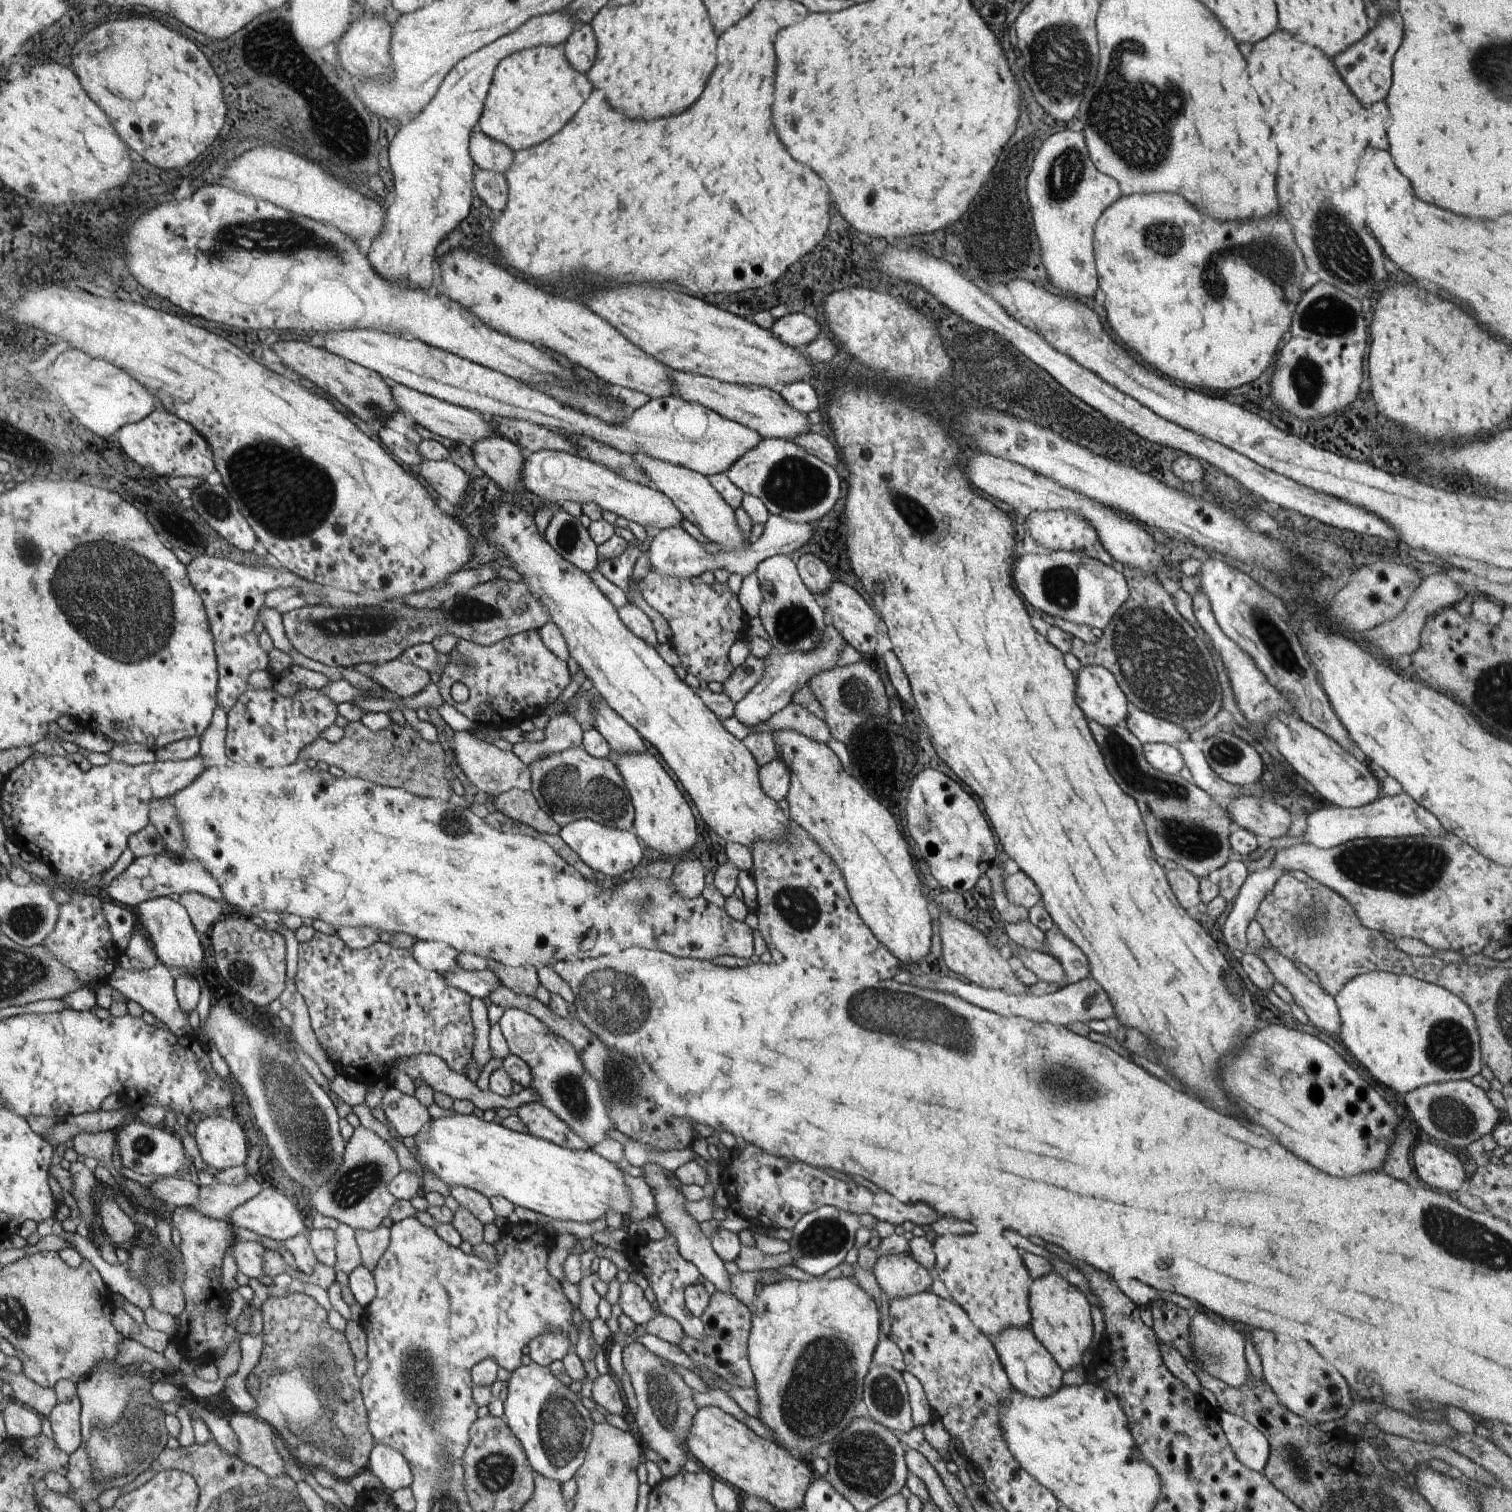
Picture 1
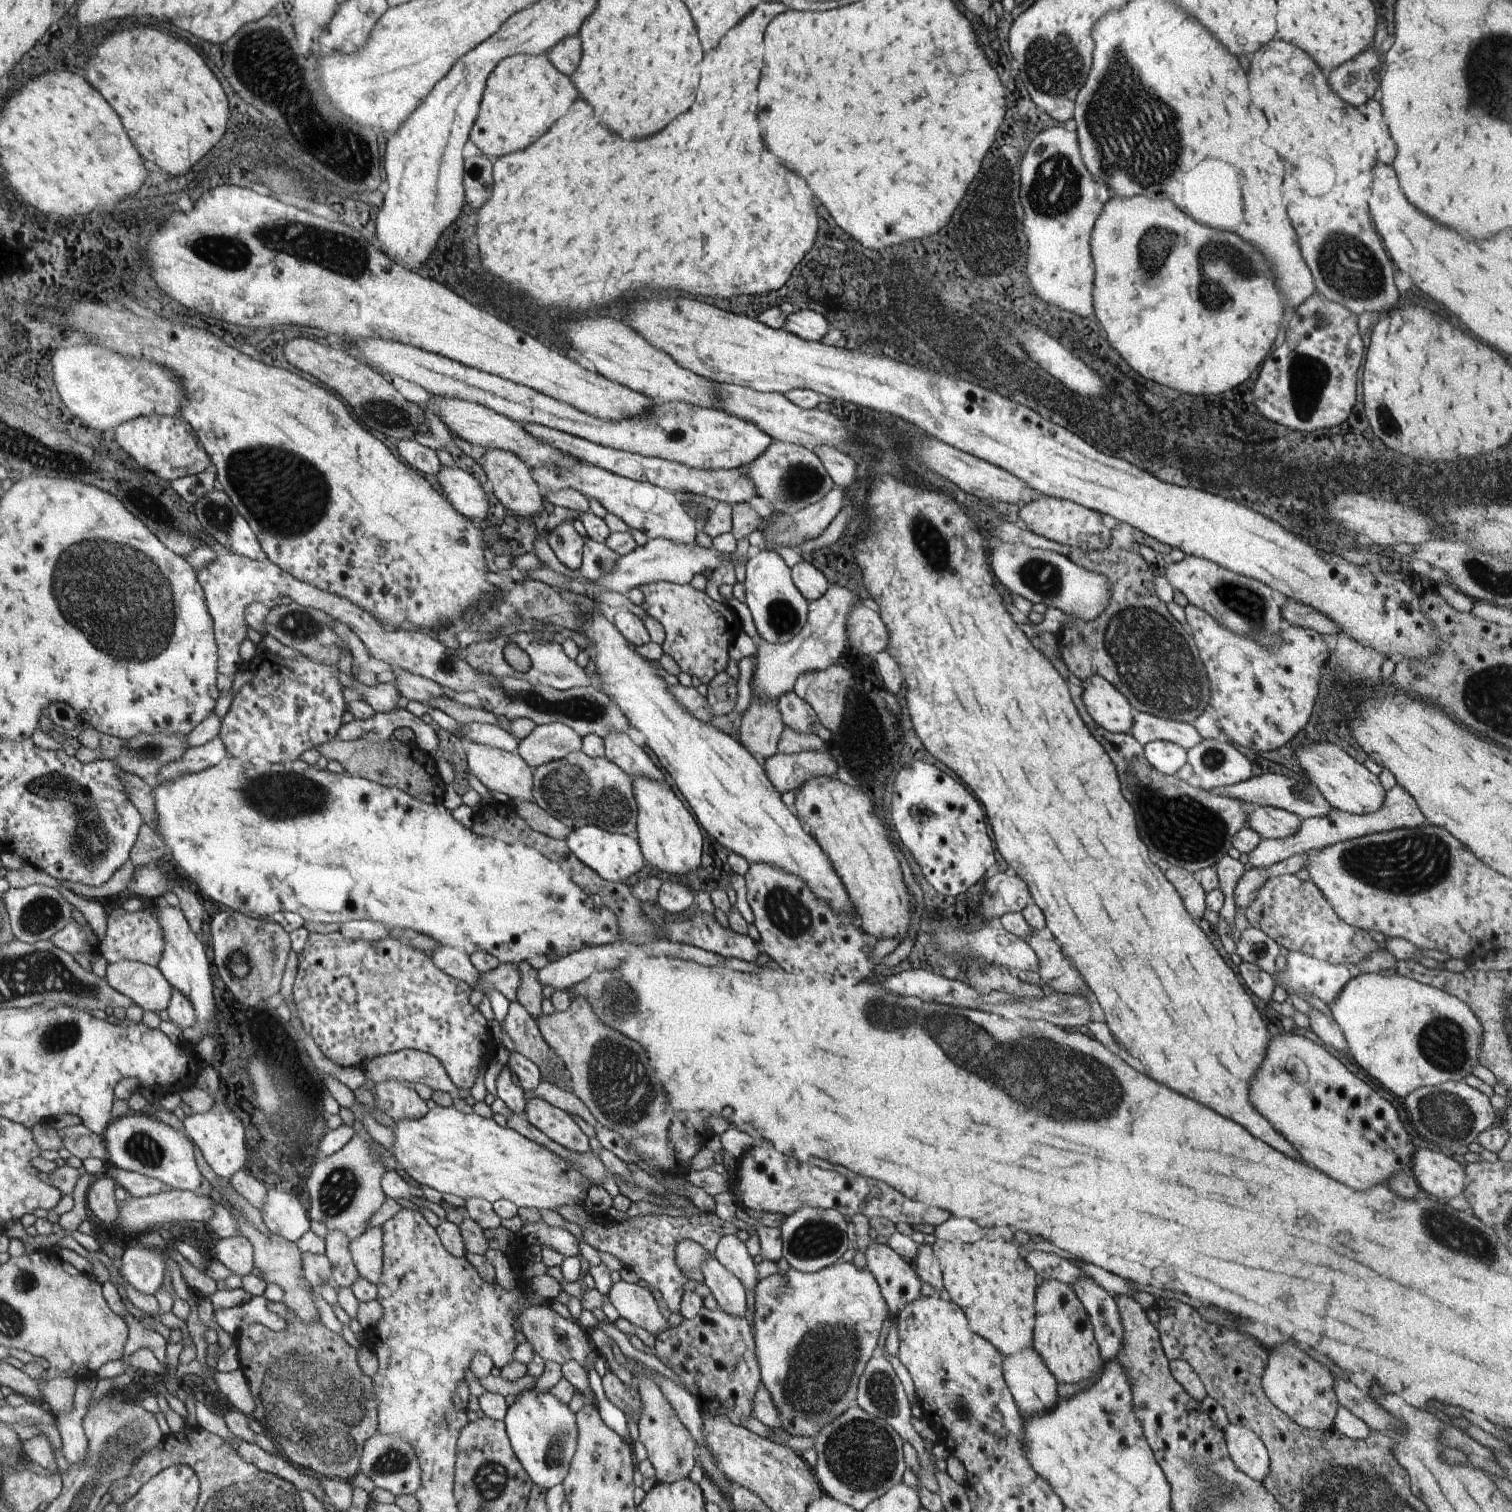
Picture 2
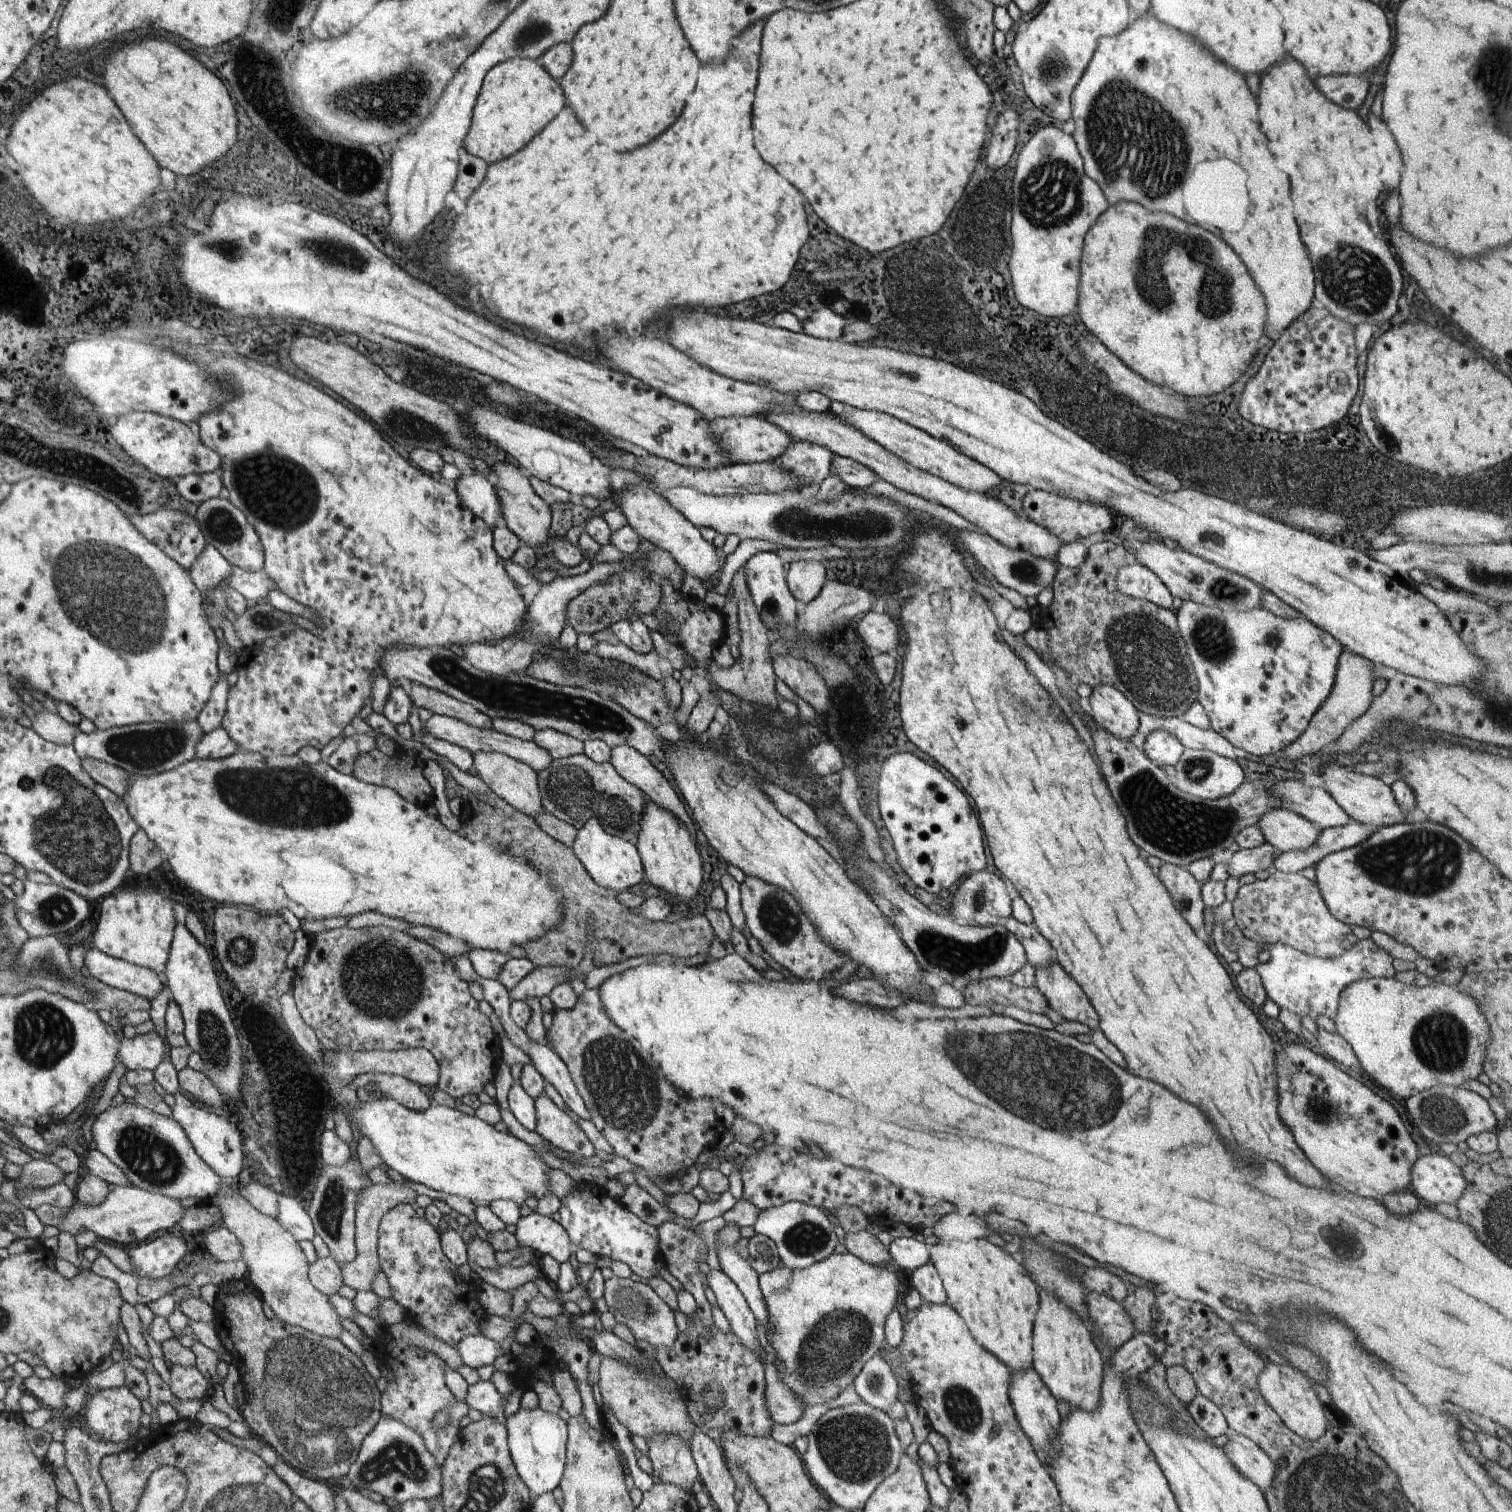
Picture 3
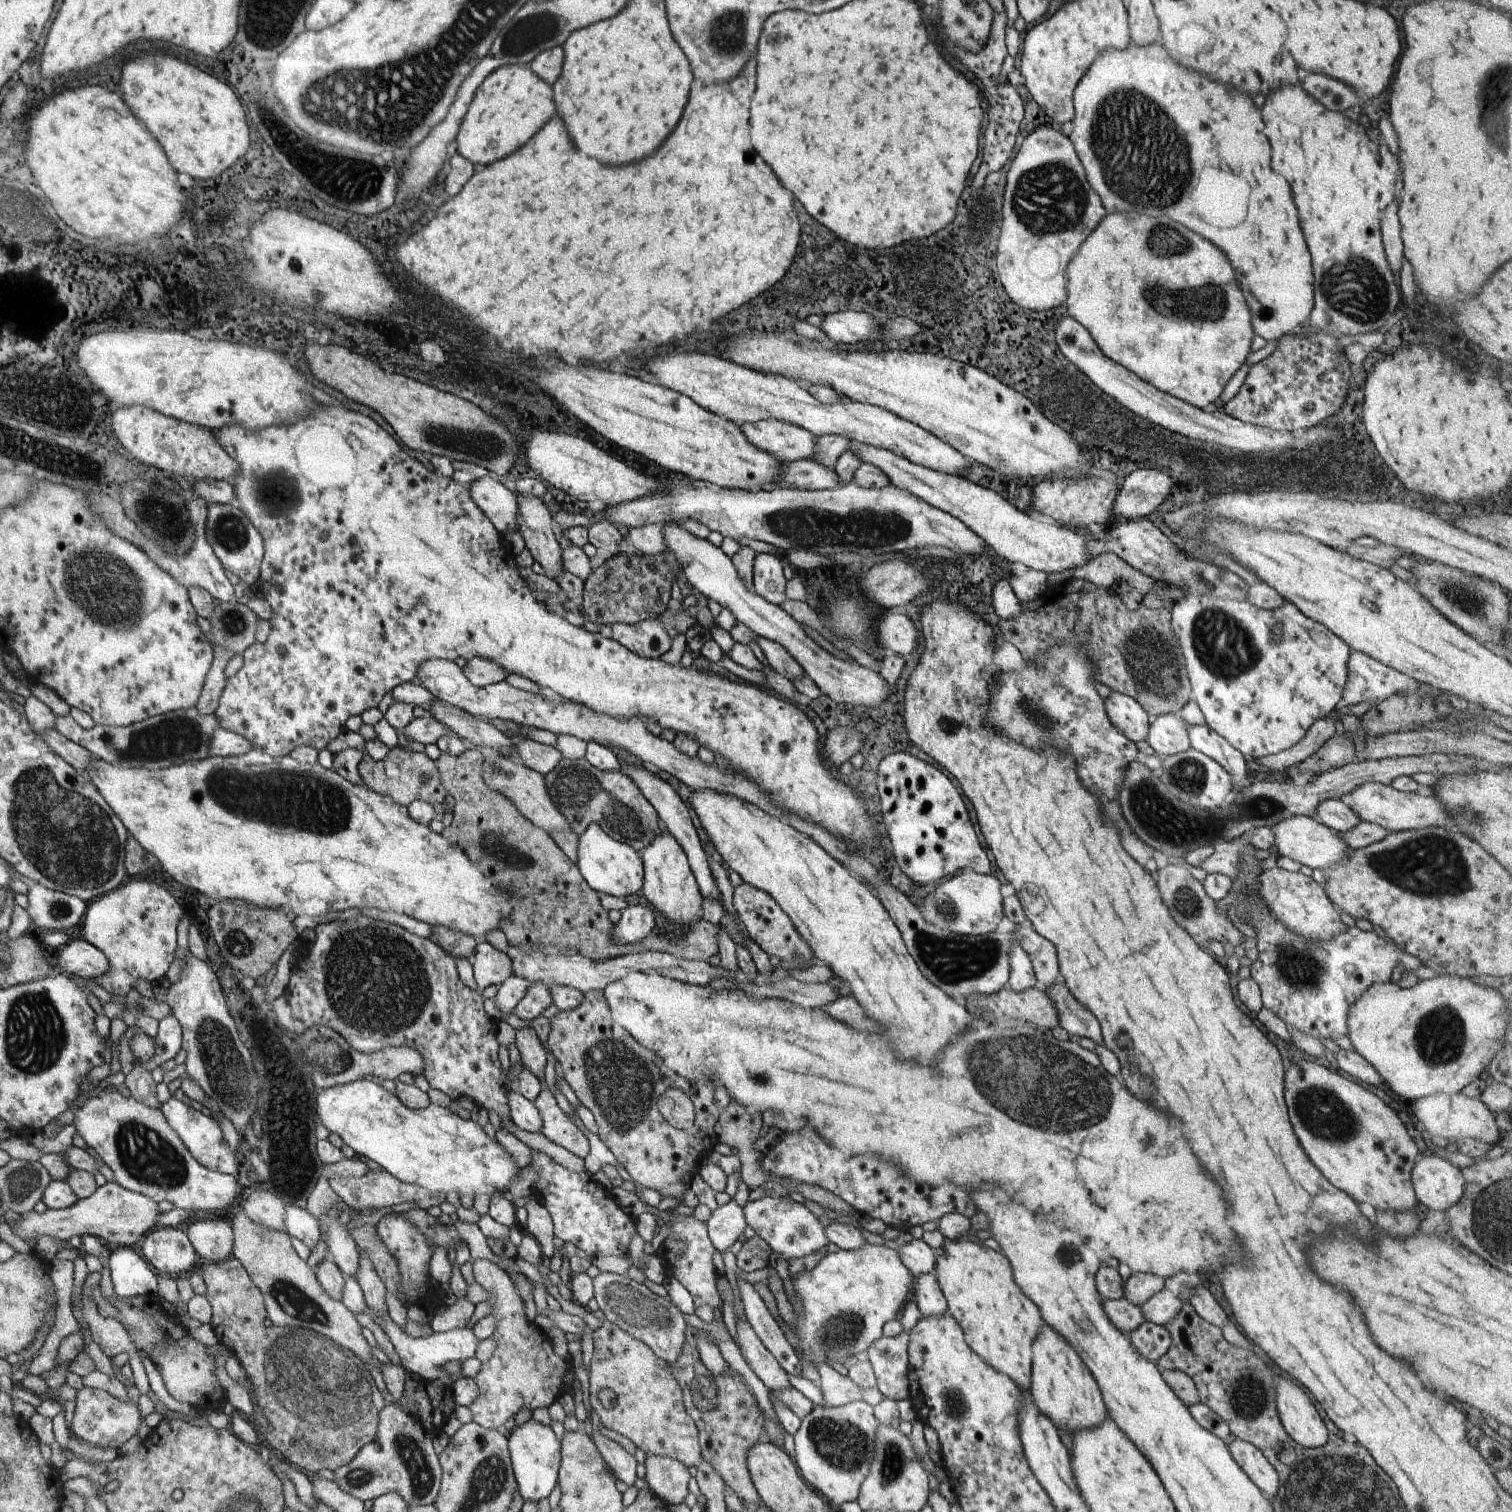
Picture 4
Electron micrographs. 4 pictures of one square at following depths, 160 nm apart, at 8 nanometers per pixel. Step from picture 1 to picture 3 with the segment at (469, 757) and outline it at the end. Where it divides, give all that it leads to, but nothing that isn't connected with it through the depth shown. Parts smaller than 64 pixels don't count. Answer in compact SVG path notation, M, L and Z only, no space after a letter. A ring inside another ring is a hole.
M478 752L473 754L473 773L478 775L492 790L495 798L499 797L512 808L532 817L544 812L542 792L539 788L539 774L527 763L498 752Z

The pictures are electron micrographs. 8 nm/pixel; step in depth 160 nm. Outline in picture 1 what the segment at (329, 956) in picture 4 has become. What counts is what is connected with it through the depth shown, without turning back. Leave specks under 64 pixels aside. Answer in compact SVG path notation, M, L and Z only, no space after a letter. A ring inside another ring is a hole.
M315 931L310 940L299 944L298 963L295 986L305 1000L311 1028L319 1046L328 1054L330 1061L339 1072L350 1075L366 1085L375 1085L383 1078L388 1077L392 1066L395 1066L399 1061L424 1053L436 1055L445 1060L452 1070L463 1075L467 1074L468 1060L472 1058L472 1046L474 1046L474 1026L470 1020L470 1000L472 998L467 992L453 987L442 974L420 966L411 949L399 949L386 942L378 941L367 948L355 950L349 948L337 935L328 936L328 934Z

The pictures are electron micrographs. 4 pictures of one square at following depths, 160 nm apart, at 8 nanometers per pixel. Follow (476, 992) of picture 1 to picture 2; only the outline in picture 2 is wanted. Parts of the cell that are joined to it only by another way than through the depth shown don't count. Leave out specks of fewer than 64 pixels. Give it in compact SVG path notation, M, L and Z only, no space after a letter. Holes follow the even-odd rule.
M501 963L496 970L486 974L482 973L480 980L478 980L477 989L484 993L488 988L498 990L512 1003L517 1001L518 986L520 986L518 964Z

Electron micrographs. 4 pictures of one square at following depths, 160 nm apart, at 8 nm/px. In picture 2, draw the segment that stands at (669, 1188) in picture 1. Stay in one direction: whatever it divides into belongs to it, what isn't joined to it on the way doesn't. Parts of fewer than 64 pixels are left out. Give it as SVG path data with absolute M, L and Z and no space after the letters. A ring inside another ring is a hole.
M711 1254L702 1265L704 1283L718 1302L718 1307L730 1316L746 1318L746 1290L730 1270L726 1270Z

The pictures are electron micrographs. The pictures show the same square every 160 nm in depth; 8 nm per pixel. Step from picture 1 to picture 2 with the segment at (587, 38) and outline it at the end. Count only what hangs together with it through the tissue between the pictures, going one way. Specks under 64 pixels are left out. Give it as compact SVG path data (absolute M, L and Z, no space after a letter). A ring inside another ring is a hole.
M578 35L564 38L547 51L548 59L559 71L570 77L583 59L582 40Z

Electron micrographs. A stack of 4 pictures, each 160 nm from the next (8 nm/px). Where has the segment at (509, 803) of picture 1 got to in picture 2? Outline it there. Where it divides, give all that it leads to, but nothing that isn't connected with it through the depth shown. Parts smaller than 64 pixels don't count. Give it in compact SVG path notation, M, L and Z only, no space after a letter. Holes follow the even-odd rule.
M514 800L511 803L520 817L526 819L528 826L533 830L558 840L566 840L566 836L570 834L570 828L566 828L558 818L552 818L552 814L548 814L535 802Z

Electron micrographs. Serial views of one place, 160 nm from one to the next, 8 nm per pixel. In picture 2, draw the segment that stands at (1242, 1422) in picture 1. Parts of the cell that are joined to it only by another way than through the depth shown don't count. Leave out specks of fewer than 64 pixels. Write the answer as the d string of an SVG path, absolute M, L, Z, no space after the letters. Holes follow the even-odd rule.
M1229 1424L1223 1430L1230 1459L1244 1475L1263 1482L1270 1471L1271 1461L1264 1442L1248 1428Z

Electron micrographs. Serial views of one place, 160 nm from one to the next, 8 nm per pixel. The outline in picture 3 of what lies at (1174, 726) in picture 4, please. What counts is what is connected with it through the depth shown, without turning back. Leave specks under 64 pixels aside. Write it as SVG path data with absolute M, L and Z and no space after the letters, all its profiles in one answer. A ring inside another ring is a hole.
M1152 730L1146 736L1143 752L1152 763L1160 767L1175 766L1184 750L1185 747L1174 734L1166 730Z

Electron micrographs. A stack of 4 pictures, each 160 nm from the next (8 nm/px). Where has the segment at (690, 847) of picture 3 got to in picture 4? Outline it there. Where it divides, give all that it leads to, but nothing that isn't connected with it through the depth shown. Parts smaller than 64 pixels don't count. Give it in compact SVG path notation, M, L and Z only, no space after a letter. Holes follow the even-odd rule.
M662 826L662 833L654 838L654 842L646 845L642 850L643 861L646 870L644 881L644 896L650 904L663 912L667 919L679 923L694 922L698 920L698 912L702 906L702 894L700 894L699 883L695 879L695 873L687 859L687 853L675 839L675 836L669 833Z

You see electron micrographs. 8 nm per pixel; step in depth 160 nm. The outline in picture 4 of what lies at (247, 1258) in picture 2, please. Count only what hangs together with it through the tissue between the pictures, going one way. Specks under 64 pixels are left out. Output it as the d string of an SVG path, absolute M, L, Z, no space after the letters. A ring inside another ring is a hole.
M199 1221L188 1228L188 1235L201 1263L219 1263L232 1252L232 1228L228 1222Z

